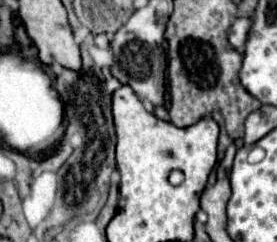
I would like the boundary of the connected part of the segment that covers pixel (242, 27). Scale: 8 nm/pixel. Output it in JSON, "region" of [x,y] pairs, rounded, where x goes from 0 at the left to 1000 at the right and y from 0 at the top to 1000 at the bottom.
{"region":[[[859,70],[852,87],[845,87],[845,103],[830,112],[830,178],[838,178],[838,194],[845,202],[859,202],[866,219],[881,211],[881,169],[895,161],[895,120],[910,112],[910,87],[903,79],[888,79],[888,70]]]}

